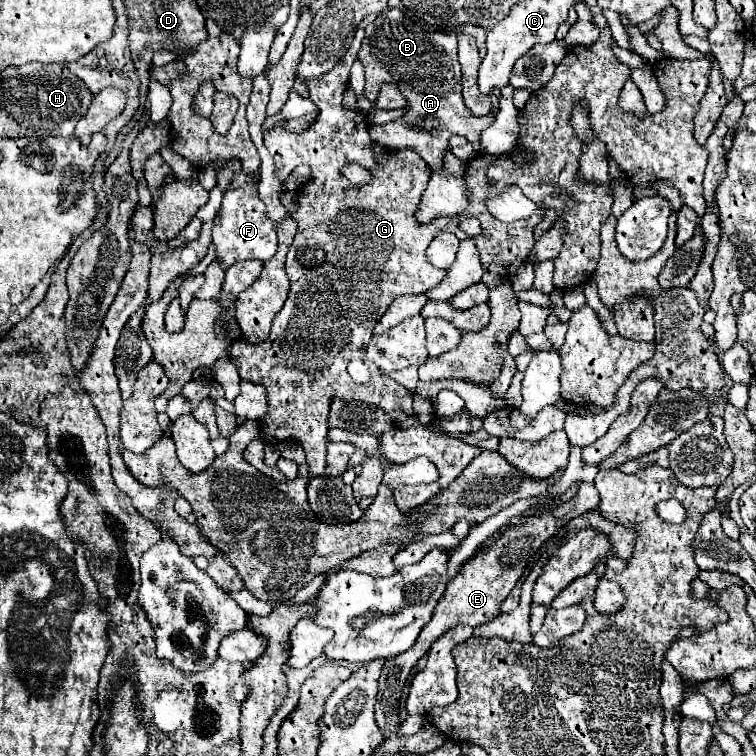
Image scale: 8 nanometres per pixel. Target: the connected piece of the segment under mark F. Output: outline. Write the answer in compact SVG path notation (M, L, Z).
M248 178L244 186L230 189L221 201L219 212L220 217L214 220L212 238L216 247L216 260L222 264L224 270L244 260L266 262L276 254L276 248L278 248L276 226L268 218L264 202L258 198L256 178Z

